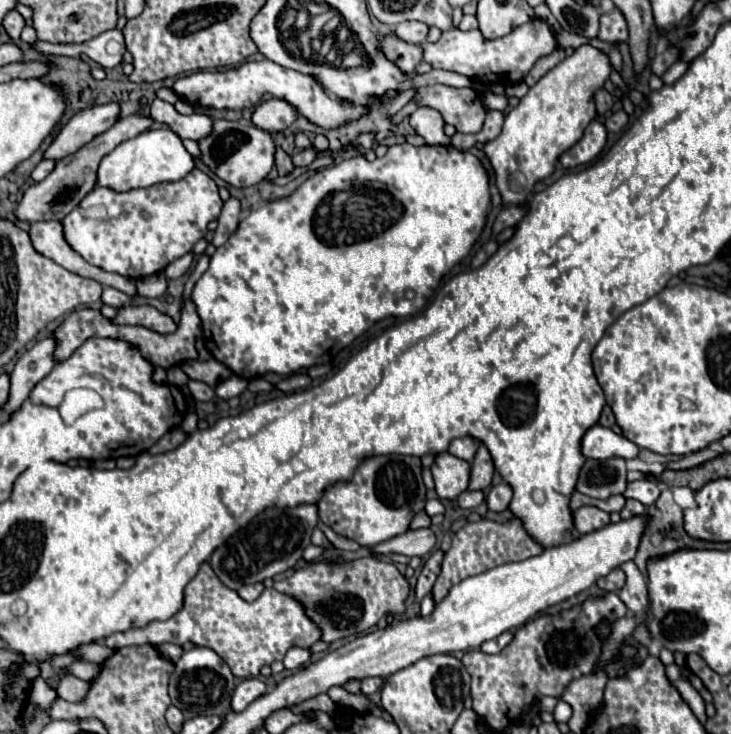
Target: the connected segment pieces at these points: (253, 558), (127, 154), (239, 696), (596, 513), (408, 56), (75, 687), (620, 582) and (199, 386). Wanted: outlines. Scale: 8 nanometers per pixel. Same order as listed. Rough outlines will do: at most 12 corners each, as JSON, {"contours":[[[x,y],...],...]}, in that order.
{"contours":[[[315,505],[267,509],[209,559],[237,591],[295,567]],[[153,129],[123,141],[95,187],[125,193],[181,181],[195,167],[179,135]],[[259,679],[241,681],[231,697],[231,709],[243,711],[267,691]],[[597,507],[573,513],[577,533],[585,535],[609,525],[609,515]],[[395,35],[381,39],[385,55],[405,73],[421,63],[421,47]],[[77,677],[63,679],[63,699],[83,701],[91,685]],[[621,569],[601,577],[597,585],[609,593],[619,593],[625,585]],[[189,381],[191,395],[197,401],[211,401],[213,387],[201,381]]]}

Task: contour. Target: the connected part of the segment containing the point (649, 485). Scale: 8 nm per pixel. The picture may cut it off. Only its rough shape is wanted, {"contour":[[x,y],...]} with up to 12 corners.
{"contour":[[649,479],[633,481],[623,495],[651,507],[659,485]]}

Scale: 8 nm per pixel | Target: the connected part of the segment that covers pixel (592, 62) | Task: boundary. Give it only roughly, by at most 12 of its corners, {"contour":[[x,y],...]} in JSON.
{"contour":[[589,43],[476,143],[523,203],[597,117],[611,63]]}

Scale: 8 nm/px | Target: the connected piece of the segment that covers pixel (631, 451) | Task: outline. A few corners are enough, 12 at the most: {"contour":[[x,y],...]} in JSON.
{"contour":[[595,425],[581,441],[589,459],[631,459],[639,447]]}

